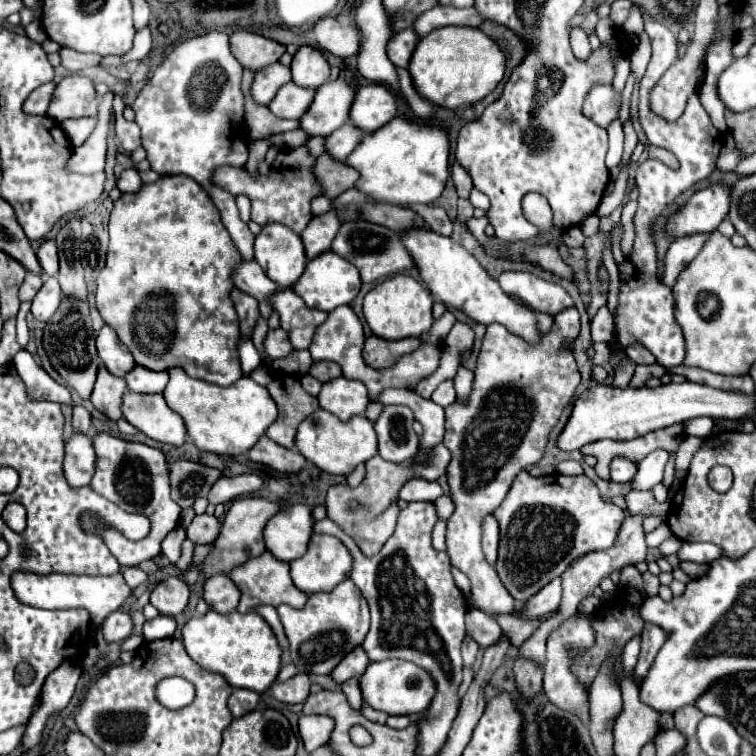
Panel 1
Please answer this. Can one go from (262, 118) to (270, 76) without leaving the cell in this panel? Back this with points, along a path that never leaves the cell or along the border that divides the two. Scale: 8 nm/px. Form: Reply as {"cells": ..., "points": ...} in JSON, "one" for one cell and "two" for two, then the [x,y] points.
{"cells":"two","points":[[256,72],[251,87],[251,95],[255,98],[256,103],[269,106]]}

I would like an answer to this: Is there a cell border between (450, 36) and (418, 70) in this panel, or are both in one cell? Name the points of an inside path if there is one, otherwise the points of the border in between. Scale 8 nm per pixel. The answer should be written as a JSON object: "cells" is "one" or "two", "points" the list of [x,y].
{"cells":"one","points":[[416,67]]}

